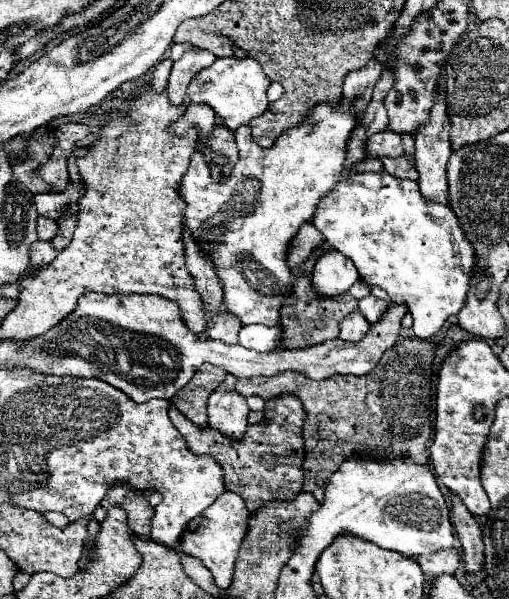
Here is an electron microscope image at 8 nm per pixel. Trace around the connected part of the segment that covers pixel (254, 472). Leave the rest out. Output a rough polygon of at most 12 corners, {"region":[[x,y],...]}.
{"region":[[266,400],[264,420],[230,442],[174,406],[170,420],[250,512],[302,490],[306,412]]}

